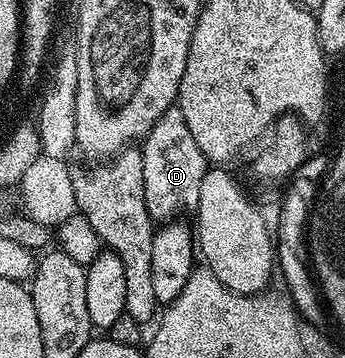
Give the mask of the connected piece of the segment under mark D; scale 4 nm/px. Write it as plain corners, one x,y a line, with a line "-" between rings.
172,106
163,113
158,123
151,128
141,147
143,155
143,191
147,213
157,222
177,218
178,213
195,212
198,203
198,191
202,179
208,173
210,163
204,155
194,135
186,126
186,119
177,106

